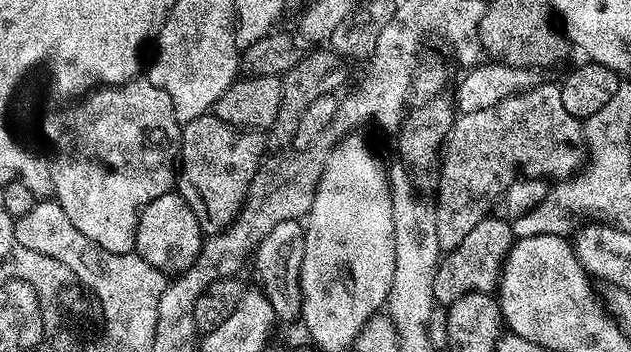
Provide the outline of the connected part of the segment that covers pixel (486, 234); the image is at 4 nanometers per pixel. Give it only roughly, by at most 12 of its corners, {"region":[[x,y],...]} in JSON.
{"region":[[483,218],[440,257],[433,296],[452,306],[492,293],[511,251],[511,222]]}

